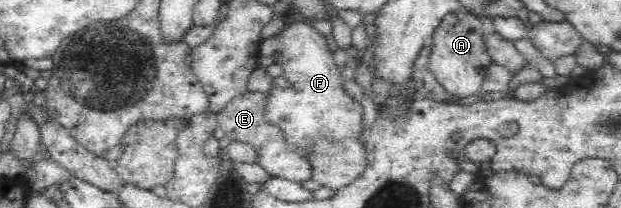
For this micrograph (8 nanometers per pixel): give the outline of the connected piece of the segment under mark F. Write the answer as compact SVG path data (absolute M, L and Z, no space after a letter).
M297 19L286 26L281 37L260 40L260 48L257 51L259 57L271 56L274 51L282 53L279 63L283 71L271 79L271 87L265 93L268 96L265 122L277 126L285 140L293 145L293 148L299 148L301 154L309 160L312 169L311 180L317 182L319 187L328 187L337 192L353 183L366 168L366 149L362 141L364 105L346 92L345 81L324 35L317 32L307 21Z

